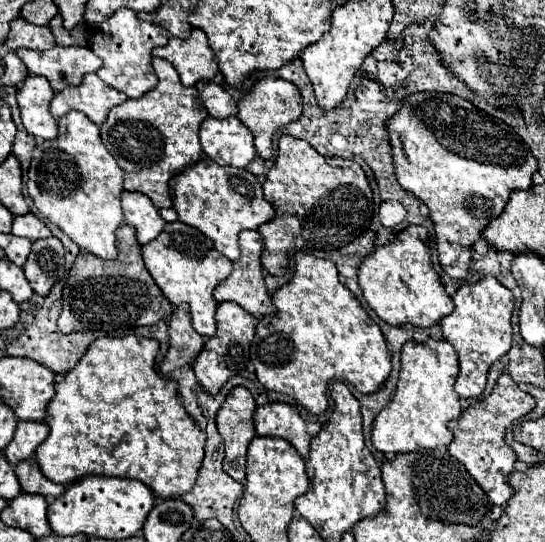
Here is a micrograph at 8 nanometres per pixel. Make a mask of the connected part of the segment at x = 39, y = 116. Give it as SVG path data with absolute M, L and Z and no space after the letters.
M30 75L18 89L18 105L22 123L38 141L52 141L58 135L58 123L50 115L50 101L54 89L48 79Z

